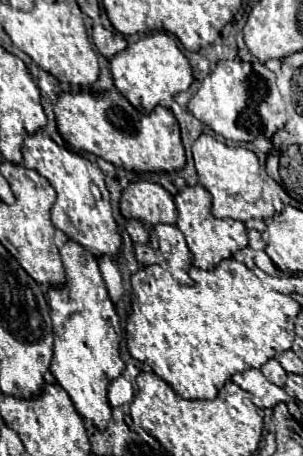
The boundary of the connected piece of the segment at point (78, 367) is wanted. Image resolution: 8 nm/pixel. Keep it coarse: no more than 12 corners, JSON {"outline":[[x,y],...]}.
{"outline":[[60,248],[48,290],[50,372],[102,430],[124,370],[122,326],[98,260]]}

